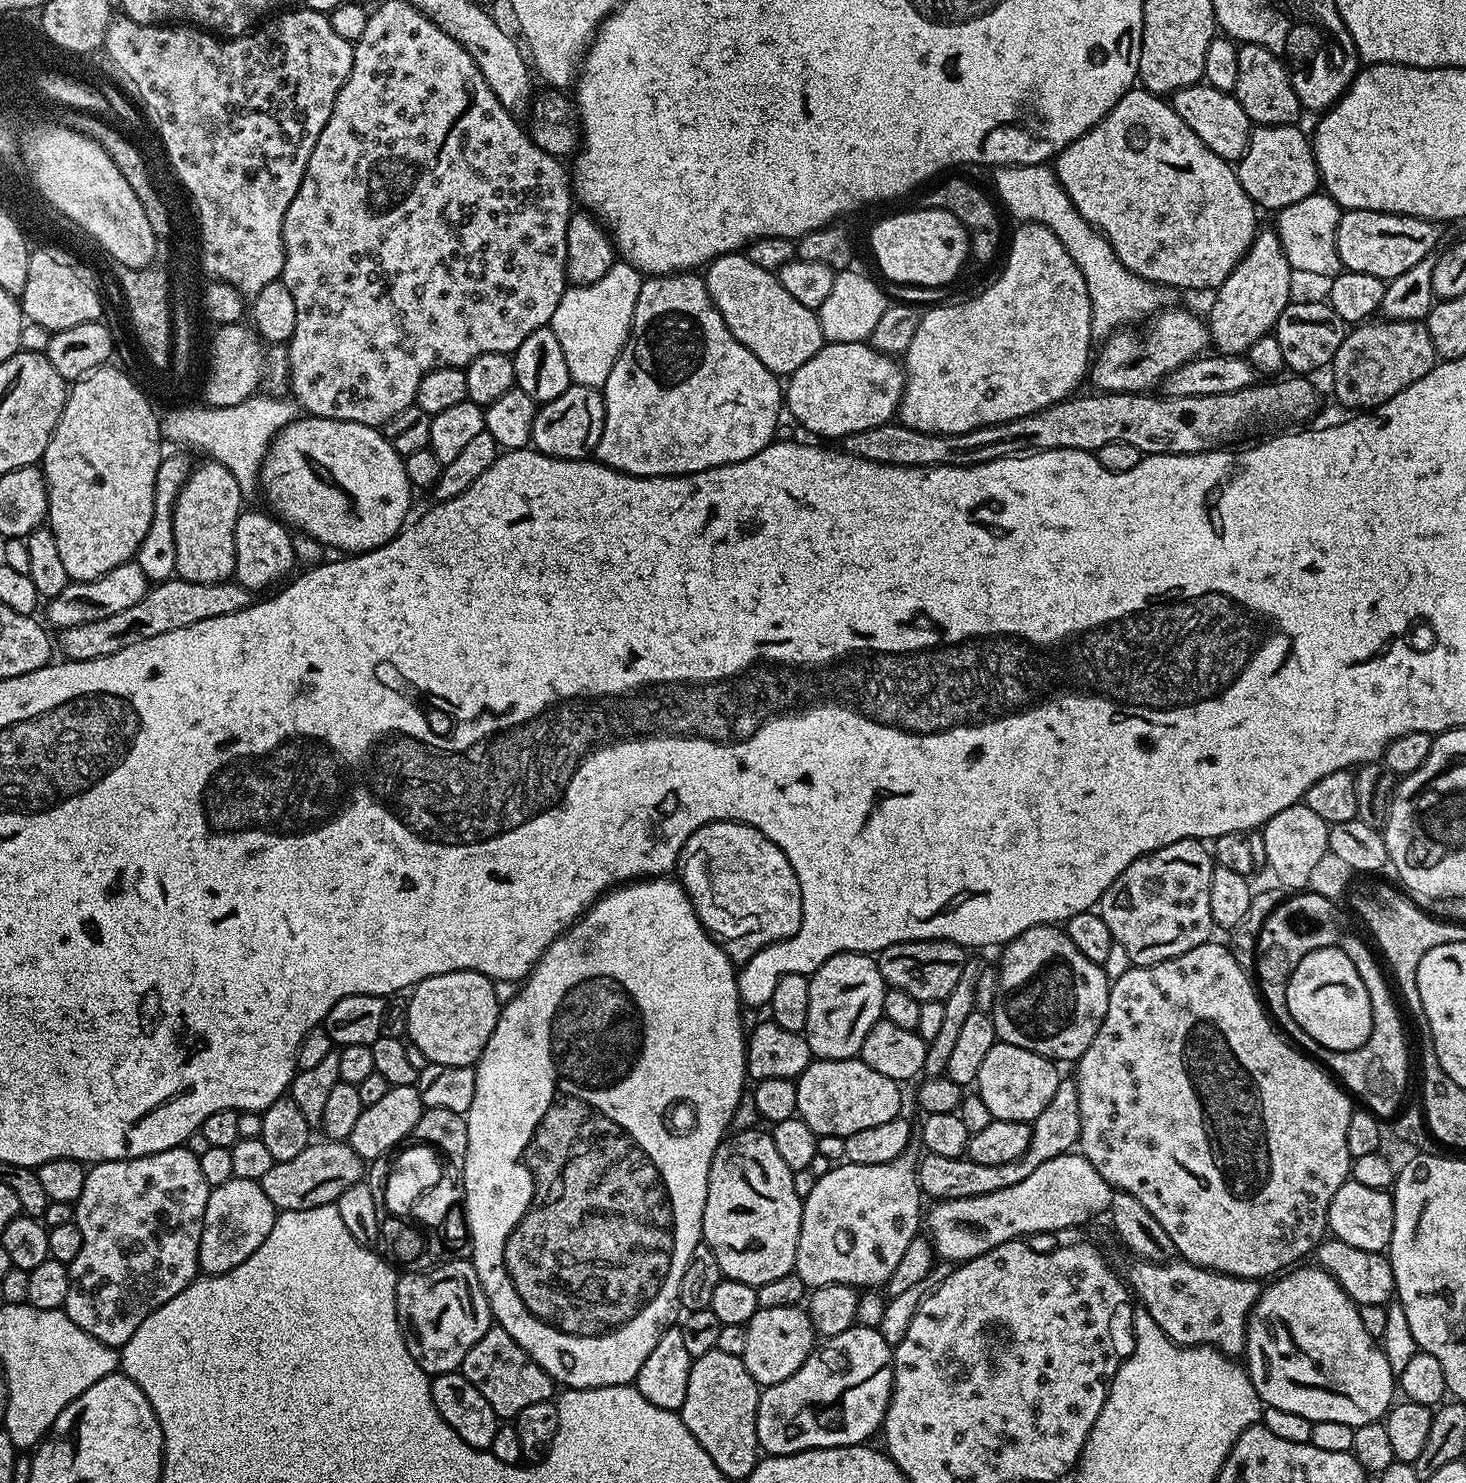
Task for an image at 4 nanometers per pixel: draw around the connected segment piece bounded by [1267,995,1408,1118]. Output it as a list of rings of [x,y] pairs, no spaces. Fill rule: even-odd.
[[[1395,995],[1384,996],[1384,1004],[1372,1004],[1370,1038],[1362,1046],[1349,1052],[1321,1048],[1318,1042],[1314,1042],[1314,1038],[1310,1038],[1310,1034],[1306,1034],[1306,1030],[1296,1027],[1290,1018],[1286,1000],[1272,1000],[1272,1005],[1267,1007],[1267,1011],[1277,1029],[1286,1034],[1287,1039],[1295,1047],[1319,1061],[1353,1097],[1361,1096],[1364,1099],[1361,1100],[1363,1107],[1368,1111],[1381,1118],[1392,1118],[1397,1115],[1398,1109],[1405,1103],[1404,1091],[1408,1088],[1408,1040],[1404,1037],[1404,1024],[1400,1021],[1401,1009]]]

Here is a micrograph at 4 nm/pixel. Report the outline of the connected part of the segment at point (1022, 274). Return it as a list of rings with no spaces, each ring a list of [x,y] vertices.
[[[1027,222],[1021,223],[1017,228],[1020,229],[1013,234],[1012,245],[1008,248],[1008,261],[1005,262],[1000,277],[985,292],[978,293],[973,300],[964,300],[961,304],[944,304],[941,308],[932,308],[921,315],[918,331],[914,334],[914,339],[902,357],[902,367],[906,373],[906,379],[898,409],[898,420],[910,430],[922,430],[930,434],[949,436],[950,434],[966,434],[970,430],[978,430],[991,424],[1008,424],[1011,420],[1029,416],[1043,408],[1049,408],[1050,405],[1057,404],[1059,400],[1069,399],[1079,389],[1076,387],[1083,380],[1085,383],[1090,372],[1090,353],[1093,351],[1092,340],[1094,341],[1092,307],[1090,306],[1090,294],[1086,290],[1086,278],[1082,278],[1082,270],[1078,270],[1074,258],[1070,258],[1070,254],[1066,254],[1066,246],[1062,246],[1062,242],[1058,242],[1058,238],[1054,238],[1054,234],[1049,228]]]

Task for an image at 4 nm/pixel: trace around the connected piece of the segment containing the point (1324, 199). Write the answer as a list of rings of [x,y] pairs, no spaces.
[[[1317,194],[1294,202],[1294,206],[1279,209],[1274,231],[1288,255],[1290,266],[1297,273],[1309,272],[1312,276],[1331,278],[1341,271],[1338,258],[1338,222],[1342,215],[1340,205],[1327,194]]]

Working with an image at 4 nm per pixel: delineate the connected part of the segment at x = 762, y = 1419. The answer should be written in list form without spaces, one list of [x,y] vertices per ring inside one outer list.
[[[853,1326],[850,1330],[842,1330],[842,1334],[831,1337],[827,1341],[828,1349],[825,1350],[824,1356],[813,1354],[806,1358],[806,1362],[802,1362],[802,1366],[798,1366],[798,1370],[794,1374],[790,1374],[790,1378],[786,1378],[786,1382],[778,1382],[777,1384],[769,1384],[761,1391],[760,1401],[758,1402],[758,1414],[756,1415],[756,1433],[758,1434],[758,1442],[761,1449],[770,1456],[789,1456],[795,1452],[805,1452],[811,1448],[837,1448],[838,1446],[846,1446],[847,1444],[863,1444],[871,1441],[871,1436],[881,1431],[884,1415],[888,1409],[888,1403],[892,1397],[892,1353],[893,1345],[886,1342],[886,1338],[882,1338],[879,1327],[860,1328],[861,1326]]]

